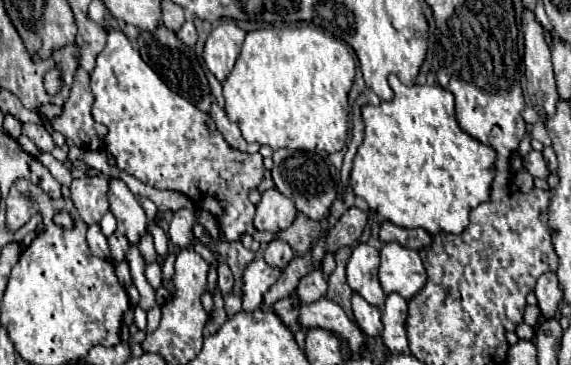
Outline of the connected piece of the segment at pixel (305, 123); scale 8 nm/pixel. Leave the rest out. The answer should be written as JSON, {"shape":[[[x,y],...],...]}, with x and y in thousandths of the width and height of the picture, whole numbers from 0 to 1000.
{"shape":[[[527,66],[524,77],[461,77],[433,88],[412,186],[391,225],[394,307],[422,351],[433,389],[538,416],[590,416],[608,378],[608,252],[622,214],[622,175],[608,121],[587,99]]]}

